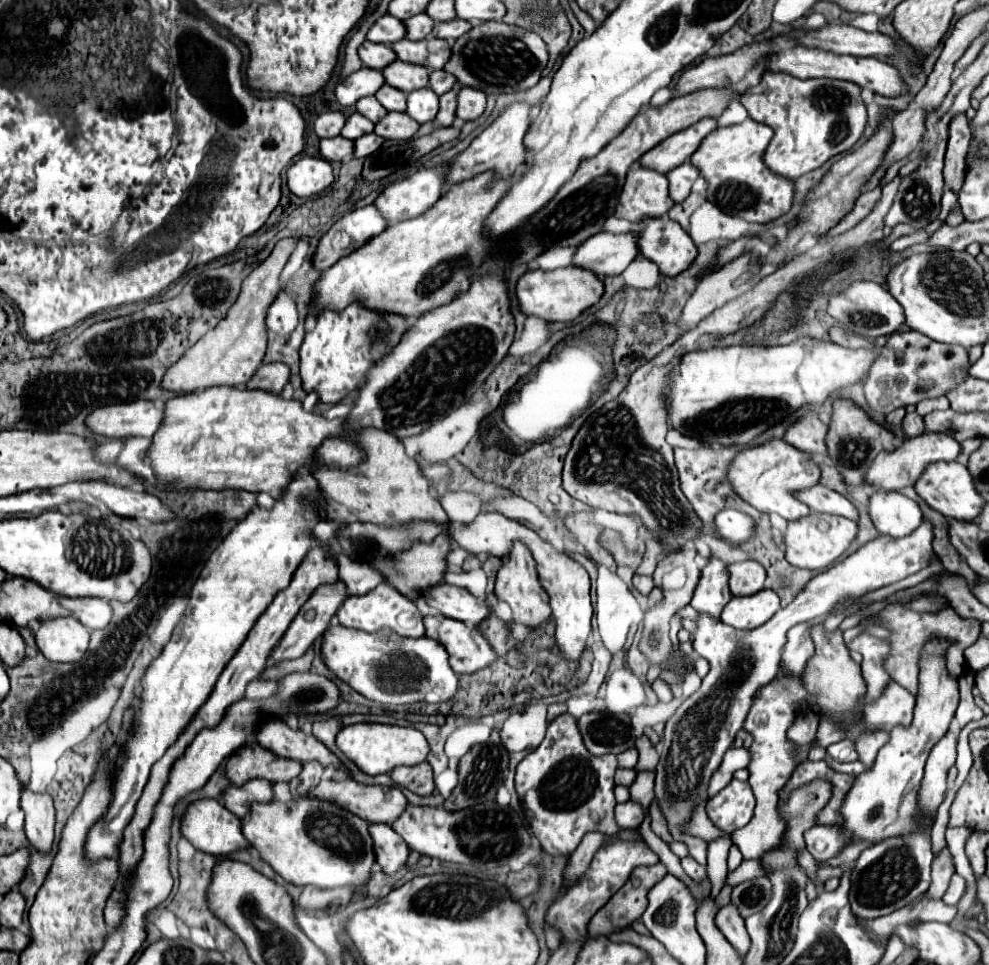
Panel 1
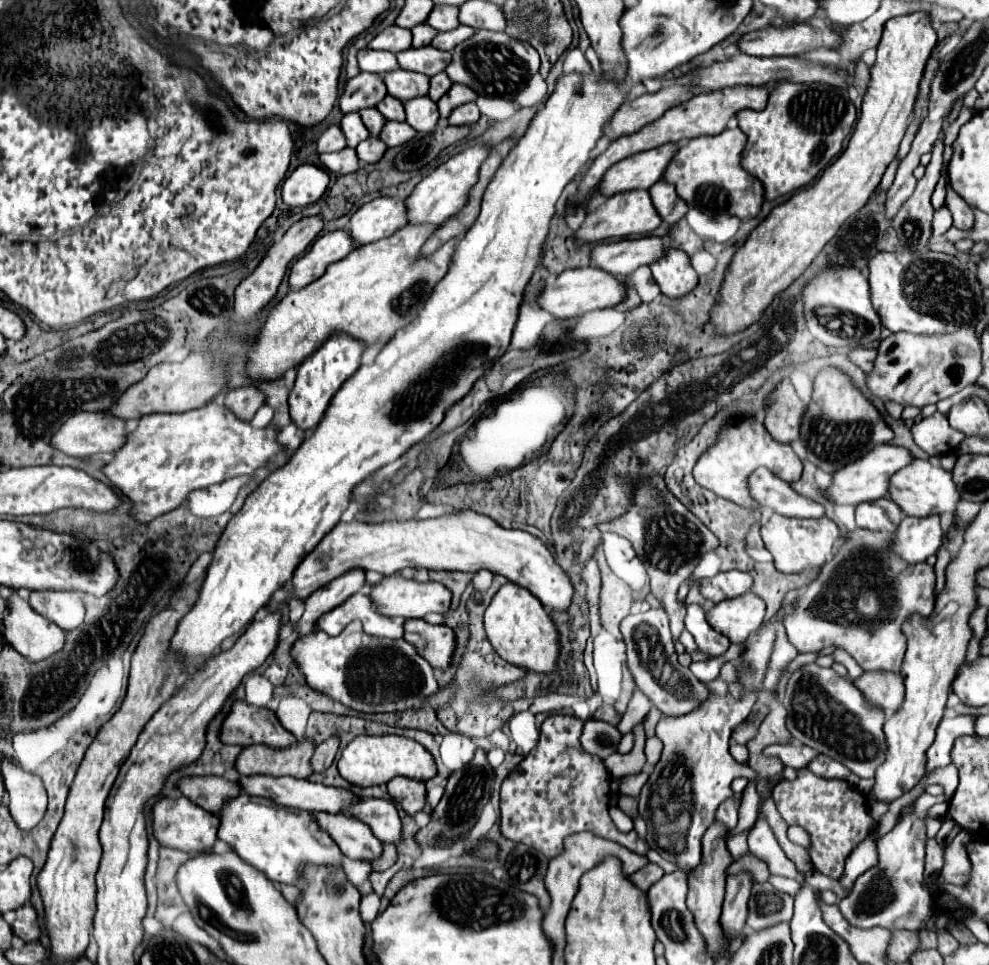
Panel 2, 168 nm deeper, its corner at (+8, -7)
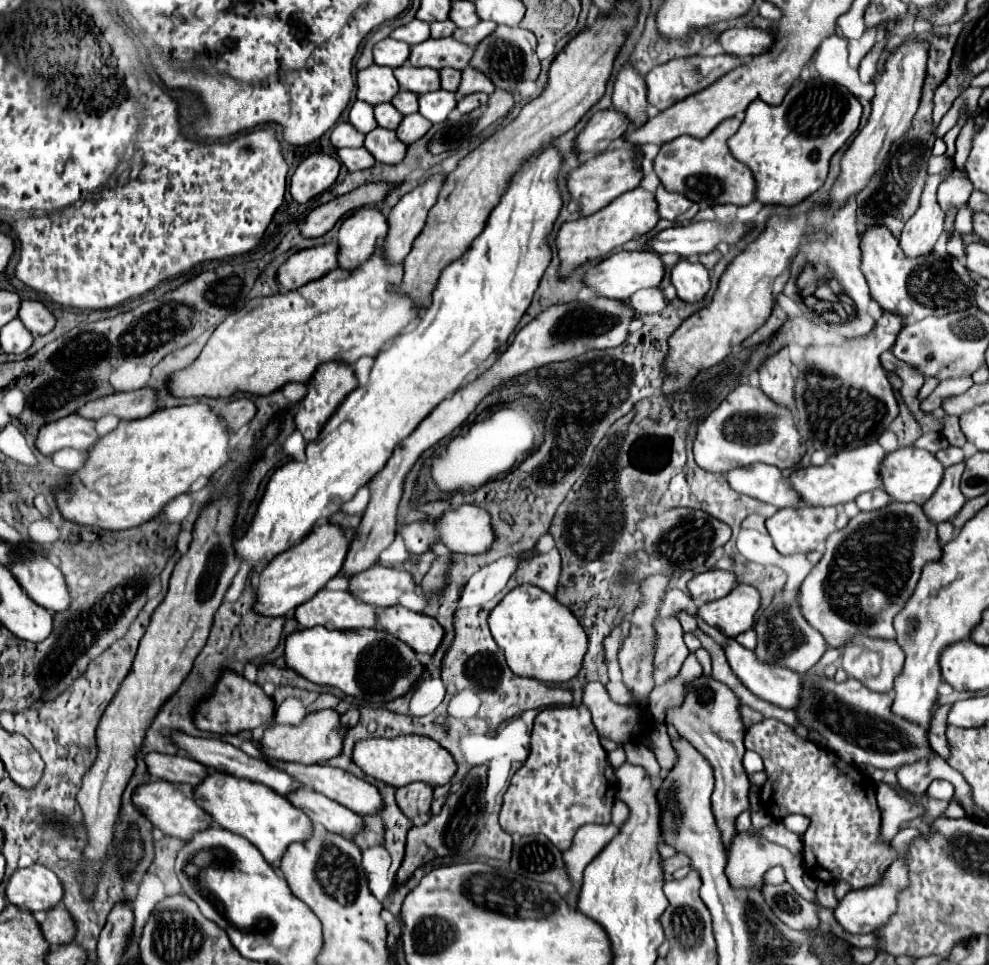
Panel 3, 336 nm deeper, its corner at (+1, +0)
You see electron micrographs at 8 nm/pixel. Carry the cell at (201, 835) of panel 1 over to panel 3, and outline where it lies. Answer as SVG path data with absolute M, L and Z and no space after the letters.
M152 781L146 785L140 785L134 791L134 805L136 809L140 809L156 829L160 829L164 835L182 839L182 841L190 841L196 833L208 829L214 825L212 817L208 817L208 813L196 803L194 793L192 791L182 791L182 789L190 789L188 785L172 785L168 781Z

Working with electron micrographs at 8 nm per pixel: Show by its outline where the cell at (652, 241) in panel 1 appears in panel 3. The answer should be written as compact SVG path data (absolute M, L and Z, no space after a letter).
M680 259L672 271L672 285L676 287L676 293L680 299L686 303L696 303L700 301L708 289L710 289L710 275L708 269L700 261L690 261L690 259Z

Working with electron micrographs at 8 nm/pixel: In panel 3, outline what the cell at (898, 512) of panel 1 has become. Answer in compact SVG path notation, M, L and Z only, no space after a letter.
M904 447L904 449L888 453L888 457L884 459L884 465L880 467L880 475L882 475L882 481L884 481L884 489L874 489L874 491L868 491L868 493L862 493L860 497L856 497L856 505L858 505L860 511L882 509L892 499L894 501L902 501L902 503L924 505L934 495L934 491L938 489L938 485L942 483L944 465L936 459L936 455L932 455L926 449Z

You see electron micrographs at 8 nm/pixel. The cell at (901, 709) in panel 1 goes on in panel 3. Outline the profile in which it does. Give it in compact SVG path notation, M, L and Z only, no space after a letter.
M858 637L842 649L842 667L850 677L862 681L872 691L890 693L894 689L894 679L904 669L904 651L894 641Z

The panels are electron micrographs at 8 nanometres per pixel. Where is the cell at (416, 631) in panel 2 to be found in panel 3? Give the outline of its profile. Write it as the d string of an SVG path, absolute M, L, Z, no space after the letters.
M402 605L380 613L380 629L394 633L394 637L400 637L400 641L406 641L412 649L424 655L434 655L444 637L444 627L436 619Z

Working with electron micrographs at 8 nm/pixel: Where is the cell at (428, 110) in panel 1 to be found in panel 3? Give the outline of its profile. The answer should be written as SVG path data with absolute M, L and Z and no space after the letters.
M432 91L418 97L420 101L420 115L424 115L430 123L442 123L456 107L456 95L450 91Z

